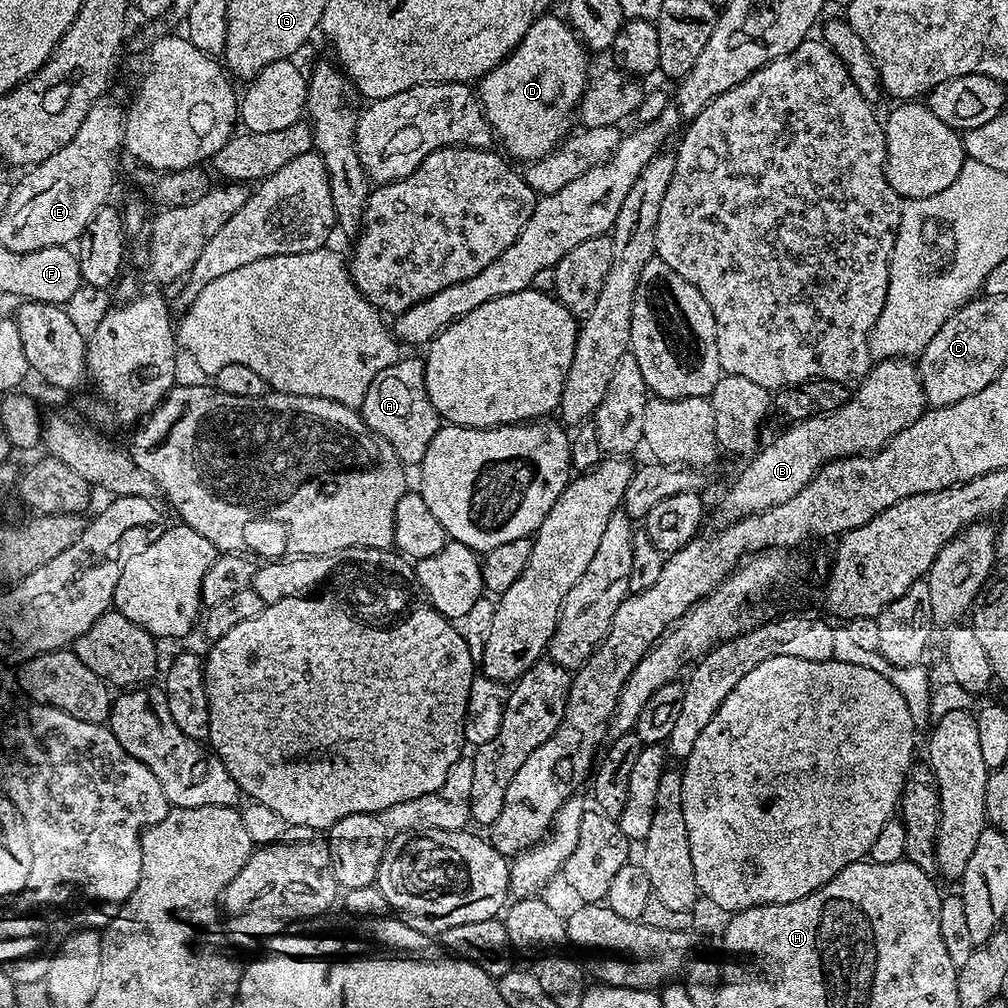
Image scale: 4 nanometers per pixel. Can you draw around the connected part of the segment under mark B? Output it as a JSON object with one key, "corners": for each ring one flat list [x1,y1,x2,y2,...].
{"corners":[[907,359,881,360,873,363,866,378,855,385,847,402,838,410,823,412,820,416,811,416,805,420,795,421,781,434,777,440,765,443,751,457,750,462,740,472,740,477,732,484,732,489,724,496,720,504,720,512,725,521,741,520,743,516,752,516,756,512,766,510,786,502,806,486,825,464,832,460,840,460,844,456,862,456,877,452,894,434,898,434,912,420,916,420,926,410,924,391,920,386,920,374,915,363]]}

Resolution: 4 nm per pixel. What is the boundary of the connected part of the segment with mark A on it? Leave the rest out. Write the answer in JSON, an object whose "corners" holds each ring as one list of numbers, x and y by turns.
{"corners":[[401,358,395,364,386,366,386,370,370,382,358,411,367,428,385,440,405,466,420,465,426,446,430,446,434,434,442,427,440,415,434,410,424,389,424,361,420,358]]}

